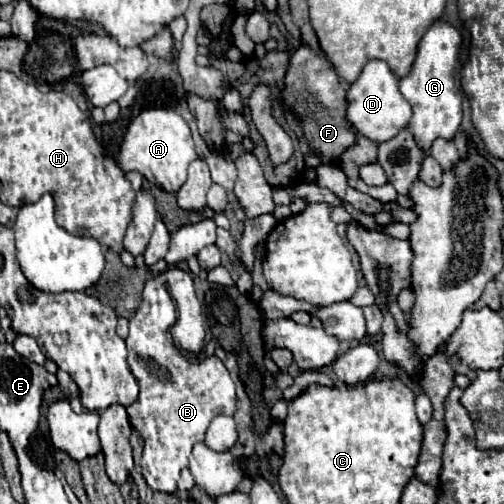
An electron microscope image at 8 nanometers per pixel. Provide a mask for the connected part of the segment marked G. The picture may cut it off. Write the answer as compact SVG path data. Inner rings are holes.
M435 19L417 47L417 59L413 69L407 77L399 81L401 95L413 107L413 117L409 121L409 131L415 135L415 141L421 149L429 151L431 143L437 137L453 139L459 125L461 125L461 91L455 85L455 69L459 65L459 47L461 47L461 33L457 27L443 19Z

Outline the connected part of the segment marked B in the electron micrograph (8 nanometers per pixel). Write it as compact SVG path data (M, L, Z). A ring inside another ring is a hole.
M161 277L145 283L143 301L137 313L129 319L127 363L139 383L139 397L127 407L131 425L143 437L141 469L147 485L153 491L175 493L181 469L187 467L191 449L205 439L209 423L217 415L235 413L235 383L217 355L207 355L191 361L183 355L169 337L169 327L175 323L175 305Z

